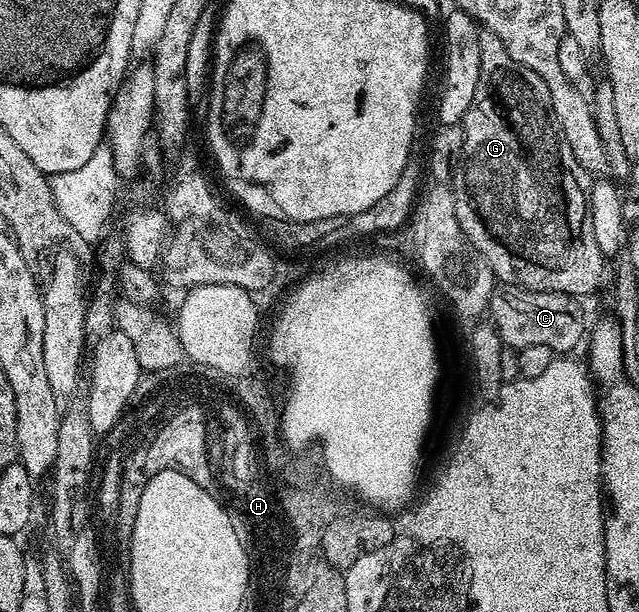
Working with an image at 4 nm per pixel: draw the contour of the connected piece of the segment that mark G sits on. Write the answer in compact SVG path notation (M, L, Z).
M481 30L478 37L478 54L482 65L478 65L478 89L474 93L474 101L470 109L466 109L462 120L464 140L462 141L459 159L455 162L457 172L457 184L453 187L454 213L458 213L458 225L462 225L462 233L470 245L490 265L493 275L501 284L514 287L527 287L530 291L561 291L563 295L581 297L580 295L592 295L604 283L604 263L606 257L602 249L598 249L598 241L594 241L594 229L592 228L592 216L588 214L588 193L590 190L590 176L588 172L574 161L574 153L570 153L570 145L560 132L560 126L550 105L550 89L546 89L546 81L538 77L526 65L518 65L510 53L506 53L506 45L494 37L494 33Z

